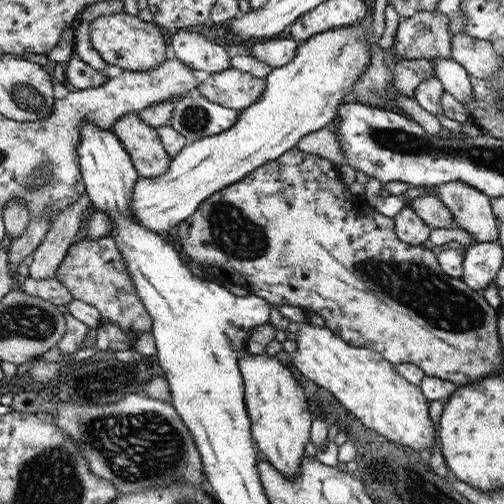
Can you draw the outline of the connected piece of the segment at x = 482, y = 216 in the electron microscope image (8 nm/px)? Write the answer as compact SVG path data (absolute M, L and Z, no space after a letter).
M458 180L448 182L446 184L438 184L438 186L430 186L430 188L418 188L418 186L408 187L403 191L402 195L398 195L404 201L420 198L420 196L438 197L441 202L451 211L456 225L469 232L476 242L496 242L498 236L498 222L496 216L492 213L491 198L484 195L480 190L464 184Z

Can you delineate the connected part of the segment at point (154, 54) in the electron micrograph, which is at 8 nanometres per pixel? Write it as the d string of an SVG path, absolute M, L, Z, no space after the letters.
M124 12L100 15L90 22L90 42L92 42L94 50L97 50L108 64L116 64L122 69L132 71L150 71L150 69L156 68L161 62L164 62L167 57L164 32L154 22L146 22L137 16Z

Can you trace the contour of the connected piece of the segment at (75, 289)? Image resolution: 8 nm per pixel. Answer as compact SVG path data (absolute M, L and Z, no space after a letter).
M104 236L98 240L90 238L72 244L58 266L55 276L68 287L72 298L84 300L95 306L104 321L110 320L130 337L140 331L151 331L152 317L138 296L137 285L127 271L121 249L118 248L113 236Z

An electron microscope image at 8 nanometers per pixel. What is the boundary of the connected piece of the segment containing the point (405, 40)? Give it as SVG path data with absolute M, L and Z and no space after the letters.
M436 9L418 11L408 18L401 18L392 50L394 57L450 59L450 20L448 15Z

